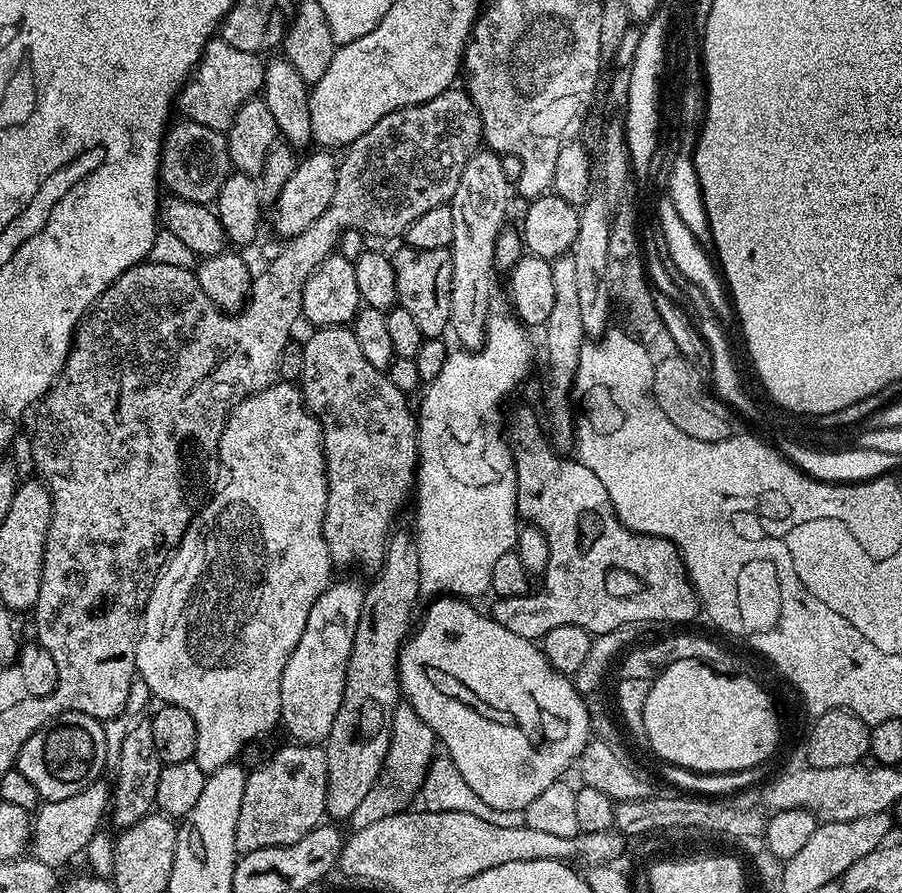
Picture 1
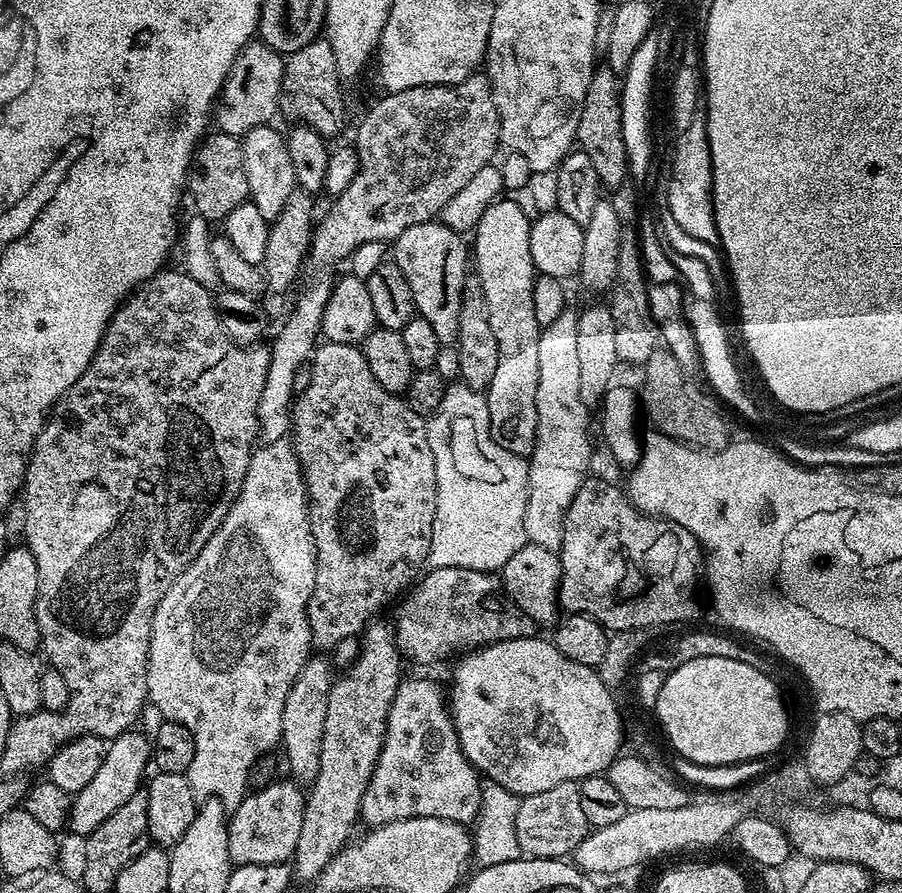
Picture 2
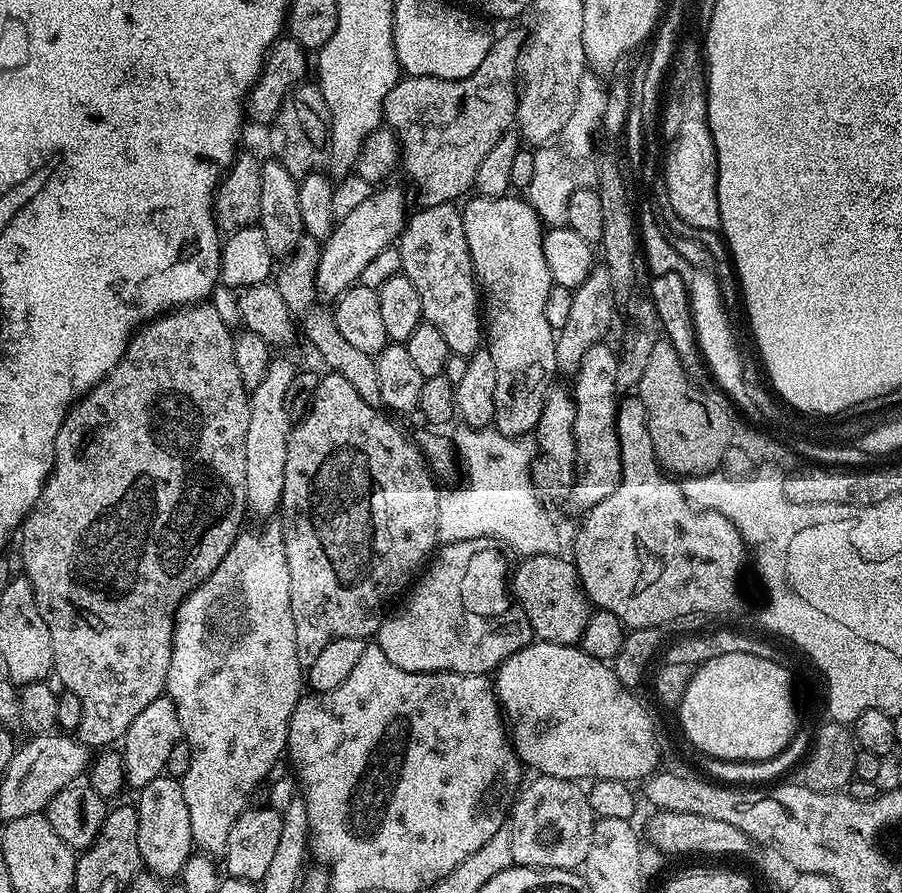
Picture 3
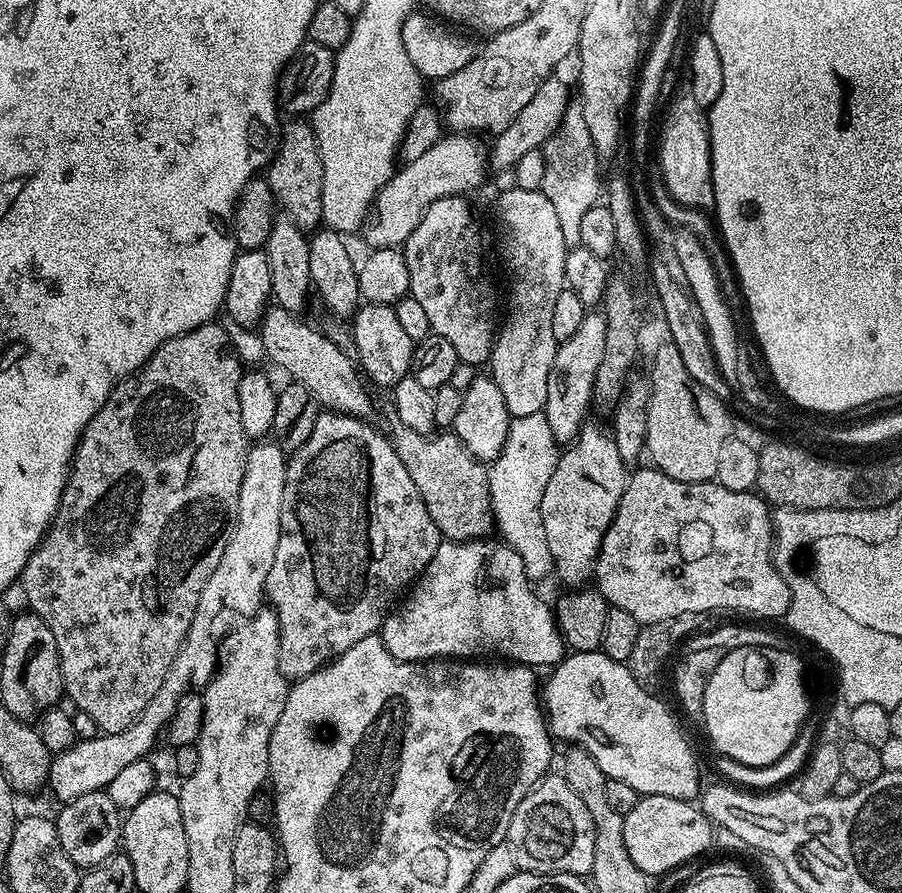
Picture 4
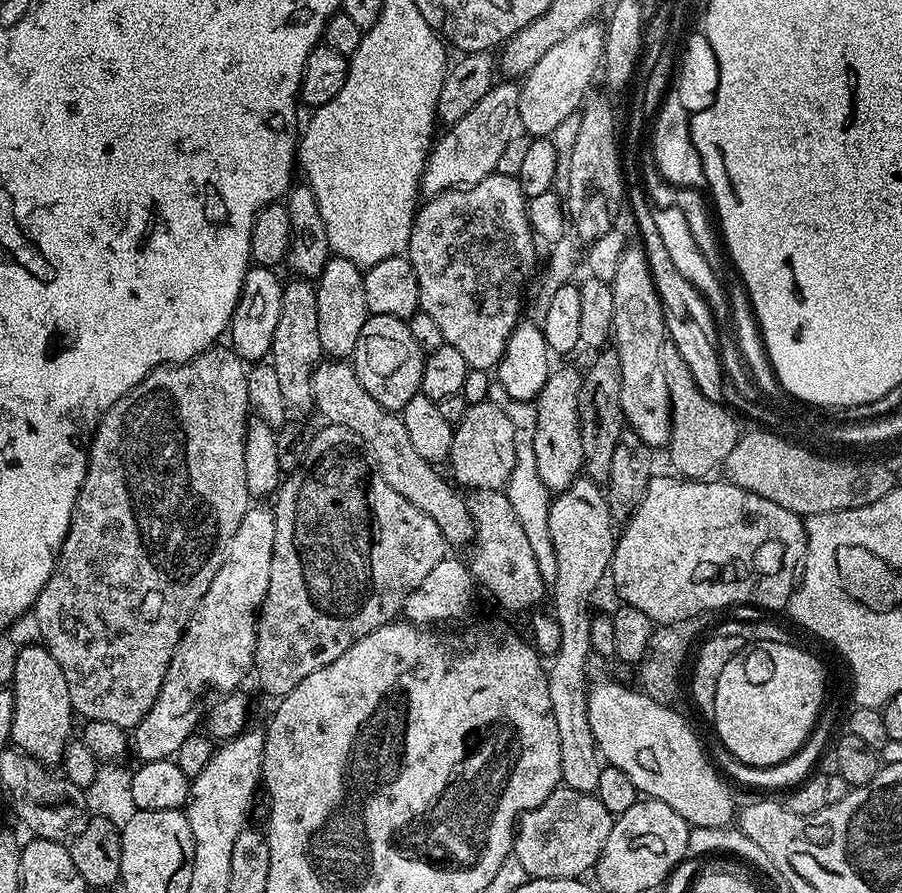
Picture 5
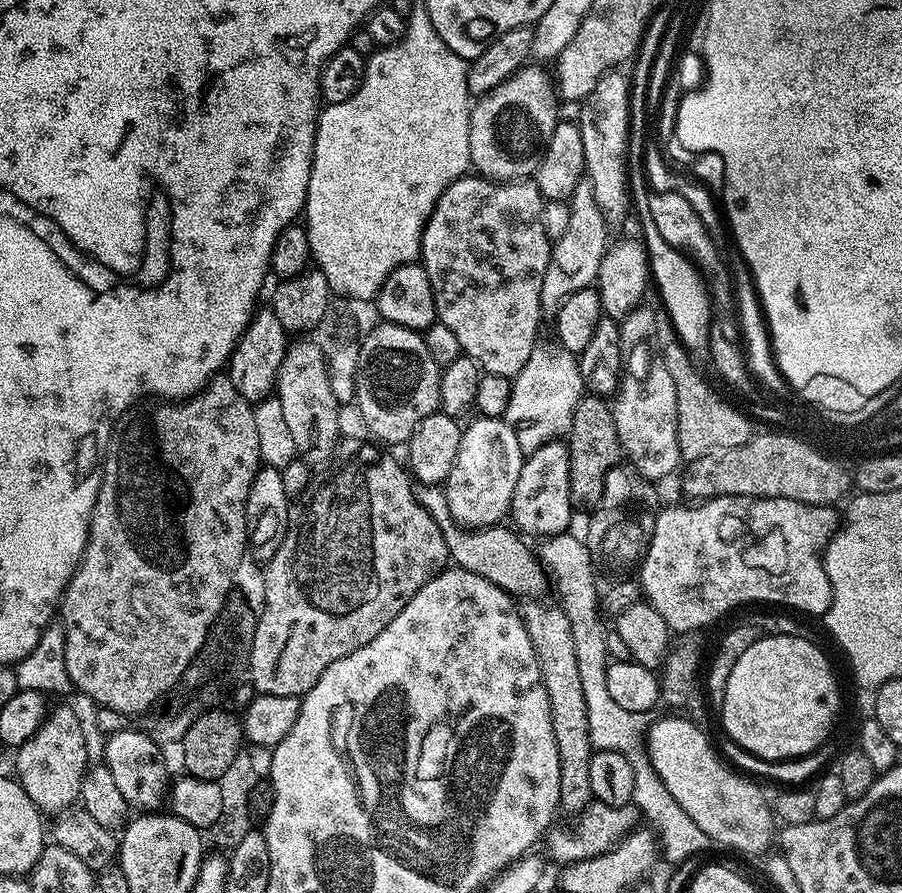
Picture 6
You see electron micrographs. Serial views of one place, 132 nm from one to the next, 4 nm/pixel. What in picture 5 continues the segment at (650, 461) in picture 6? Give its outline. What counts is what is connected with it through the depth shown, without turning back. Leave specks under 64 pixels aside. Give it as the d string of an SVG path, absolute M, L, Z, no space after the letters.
M629 243L622 254L622 262L618 262L618 274L611 280L614 294L614 347L618 354L620 373L622 374L622 410L627 427L642 442L646 442L649 449L663 449L672 436L672 403L670 390L666 386L666 374L662 370L662 345L666 339L665 317L666 309L656 292L656 283L648 265L648 255L639 243Z

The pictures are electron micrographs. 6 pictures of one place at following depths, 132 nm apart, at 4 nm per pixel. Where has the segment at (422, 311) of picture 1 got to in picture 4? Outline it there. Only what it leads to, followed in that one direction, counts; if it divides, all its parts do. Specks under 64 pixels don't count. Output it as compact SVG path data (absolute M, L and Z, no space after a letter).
M447 196L446 198L438 198L438 202L434 202L426 210L426 214L422 214L422 222L418 222L418 226L414 226L414 234L410 234L410 238L406 238L406 242L402 245L402 251L406 258L406 270L410 270L410 295L420 303L422 311L425 312L426 318L430 318L430 326L435 335L446 338L446 342L450 342L450 346L454 346L454 354L458 354L461 364L475 364L477 366L487 365L492 354L492 345L494 337L498 332L498 316L496 320L496 296L492 293L492 284L484 277L484 252L480 249L480 240L476 237L476 220L472 217L472 208L467 204L464 196Z

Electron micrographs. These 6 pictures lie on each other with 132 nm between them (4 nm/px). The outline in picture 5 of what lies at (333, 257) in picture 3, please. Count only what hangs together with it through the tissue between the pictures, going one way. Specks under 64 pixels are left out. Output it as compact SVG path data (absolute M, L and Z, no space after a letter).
M496 82L468 114L451 124L448 133L445 136L443 133L435 141L424 168L424 177L420 179L425 197L436 196L447 188L466 188L470 184L477 184L501 167L500 159L507 154L512 139L522 132L518 114L520 84L504 83L508 84Z

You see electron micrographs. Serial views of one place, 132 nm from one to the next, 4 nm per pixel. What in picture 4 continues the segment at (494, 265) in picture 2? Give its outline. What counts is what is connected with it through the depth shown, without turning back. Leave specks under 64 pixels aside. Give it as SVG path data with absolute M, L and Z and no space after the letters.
M509 186L496 200L496 220L500 223L500 256L504 259L504 272L509 280L508 317L505 320L503 317L492 345L490 375L498 390L502 390L502 399L506 402L509 417L515 418L544 411L546 362L552 361L558 347L550 318L554 315L554 302L558 294L566 291L564 271L569 246L563 240L561 224L553 203L541 190L522 190Z

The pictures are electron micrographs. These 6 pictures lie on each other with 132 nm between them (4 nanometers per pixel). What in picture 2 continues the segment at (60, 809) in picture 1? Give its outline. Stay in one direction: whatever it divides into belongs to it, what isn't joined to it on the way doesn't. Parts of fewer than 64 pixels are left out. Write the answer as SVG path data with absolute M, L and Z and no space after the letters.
M129 730L120 736L111 737L106 758L98 769L98 774L94 774L88 785L82 786L82 790L75 793L72 813L68 819L68 828L73 833L87 838L95 828L102 826L102 822L106 822L106 818L110 818L110 814L114 814L114 810L118 810L127 800L134 798L136 792L141 791L146 780L144 771L147 770L148 764L150 768L152 760L152 745L149 737L146 738L136 731Z

